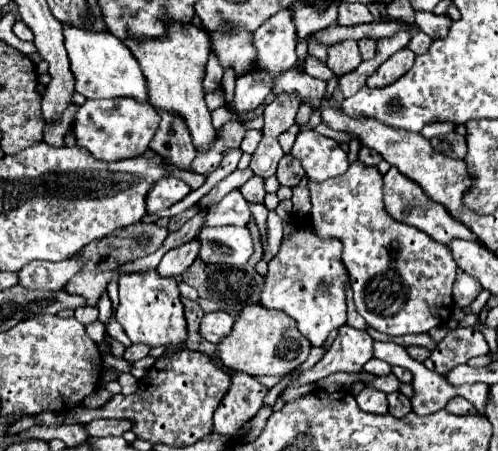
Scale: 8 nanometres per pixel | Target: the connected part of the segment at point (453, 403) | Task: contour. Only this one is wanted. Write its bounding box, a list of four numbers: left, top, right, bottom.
[446,398,476,416]

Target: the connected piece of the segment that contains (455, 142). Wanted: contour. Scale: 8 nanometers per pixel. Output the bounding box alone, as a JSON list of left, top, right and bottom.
[430,132,468,158]

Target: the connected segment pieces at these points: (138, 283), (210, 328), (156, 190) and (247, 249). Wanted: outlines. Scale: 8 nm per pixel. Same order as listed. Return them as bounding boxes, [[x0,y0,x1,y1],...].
[[114,270,186,346],[198,312,234,344],[146,178,190,214],[198,226,254,266]]

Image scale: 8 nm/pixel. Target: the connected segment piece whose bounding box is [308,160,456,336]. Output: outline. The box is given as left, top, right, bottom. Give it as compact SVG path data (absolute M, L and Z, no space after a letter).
M356 160L342 176L328 178L324 182L310 180L308 190L312 198L312 230L320 238L336 238L344 244L342 262L350 274L354 304L368 326L388 336L420 334L438 324L444 324L452 316L452 284L456 280L456 262L450 250L444 244L428 238L424 232L396 222L386 214L382 200L382 174L376 168L364 168Z

